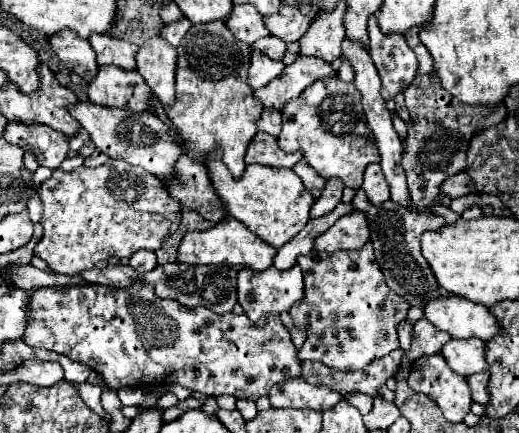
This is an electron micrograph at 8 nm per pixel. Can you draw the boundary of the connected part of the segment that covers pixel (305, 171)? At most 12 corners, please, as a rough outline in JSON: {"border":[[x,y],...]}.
{"border":[[304,160],[294,166],[314,198],[324,192],[326,180]]}

